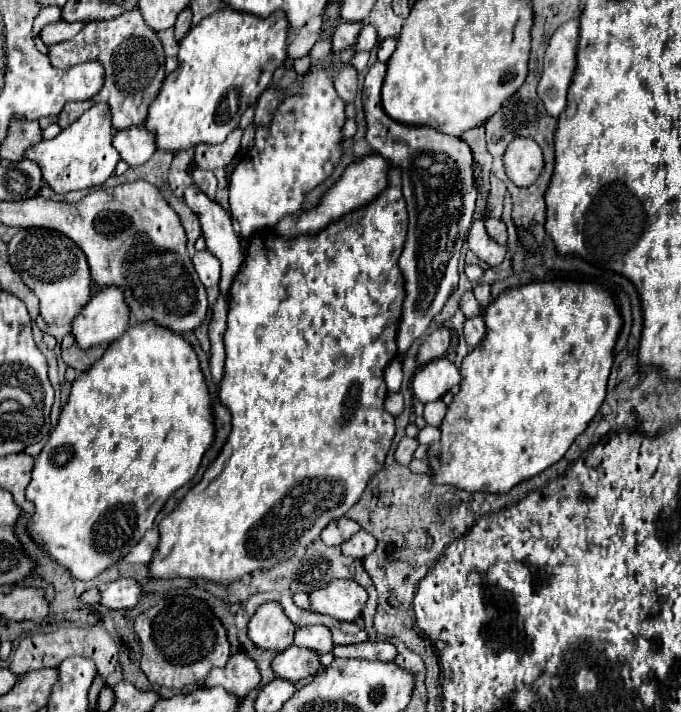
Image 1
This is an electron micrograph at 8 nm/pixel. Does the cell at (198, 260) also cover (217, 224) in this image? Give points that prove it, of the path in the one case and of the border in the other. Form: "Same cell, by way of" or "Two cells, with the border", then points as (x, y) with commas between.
Two cells, with the border (207, 249), (211, 253), (213, 253), (213, 255), (216, 255), (217, 259), (221, 262), (221, 278), (218, 285)

